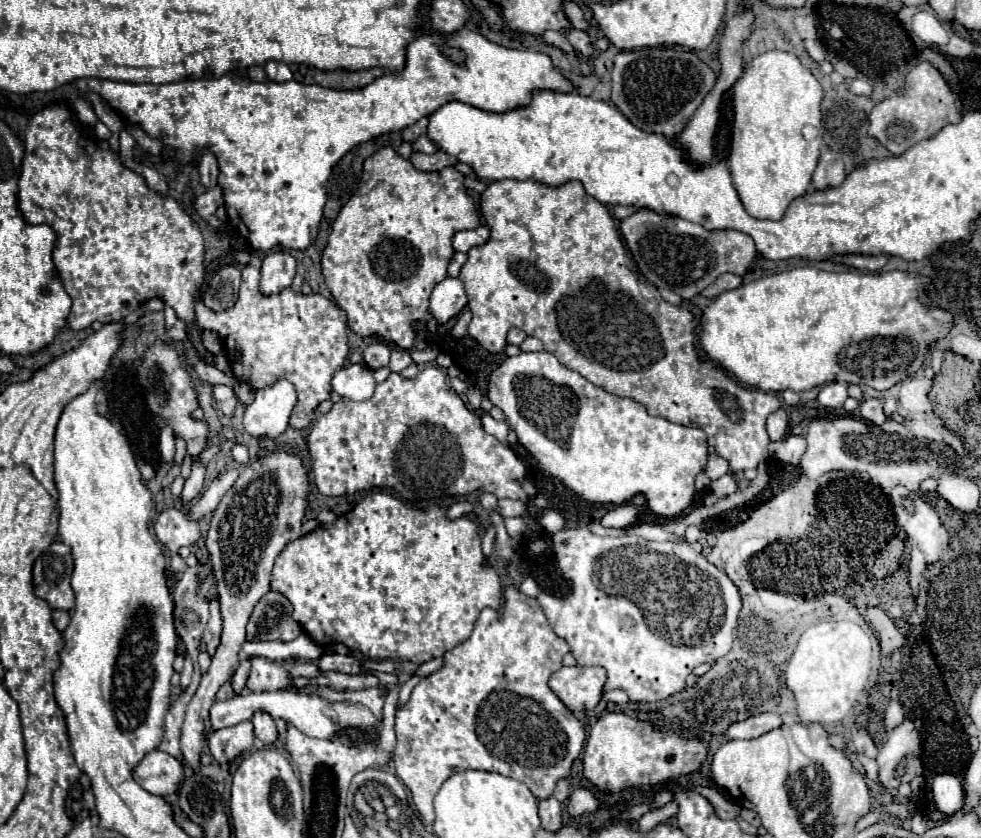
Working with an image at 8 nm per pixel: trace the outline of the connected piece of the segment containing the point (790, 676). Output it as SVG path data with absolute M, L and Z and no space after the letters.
M822 622L808 628L786 668L786 686L794 692L798 716L804 724L838 724L858 700L872 668L872 644L852 622Z

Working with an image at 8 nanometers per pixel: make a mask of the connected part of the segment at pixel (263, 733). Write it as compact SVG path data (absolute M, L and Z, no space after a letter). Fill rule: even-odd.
M258 712L258 714L254 714L252 724L254 724L254 734L256 734L266 746L272 746L272 744L278 740L278 730L276 730L276 724L274 724L272 716L268 716L268 714L264 714L264 712Z

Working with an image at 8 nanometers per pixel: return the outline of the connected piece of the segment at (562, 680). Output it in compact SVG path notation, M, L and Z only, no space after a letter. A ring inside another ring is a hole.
M562 666L552 674L548 686L572 712L592 710L602 698L606 670L600 666Z

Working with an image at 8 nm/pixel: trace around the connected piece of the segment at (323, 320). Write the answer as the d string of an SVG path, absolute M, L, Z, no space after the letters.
M246 264L242 268L242 284L238 300L224 312L210 312L202 302L202 290L196 300L196 322L200 328L214 330L224 348L234 376L250 384L254 390L270 386L284 378L294 384L298 402L290 416L290 426L306 430L314 420L314 410L320 402L330 400L332 374L346 366L350 348L346 334L346 314L322 294L296 294L284 288L278 294L262 294L260 268Z

